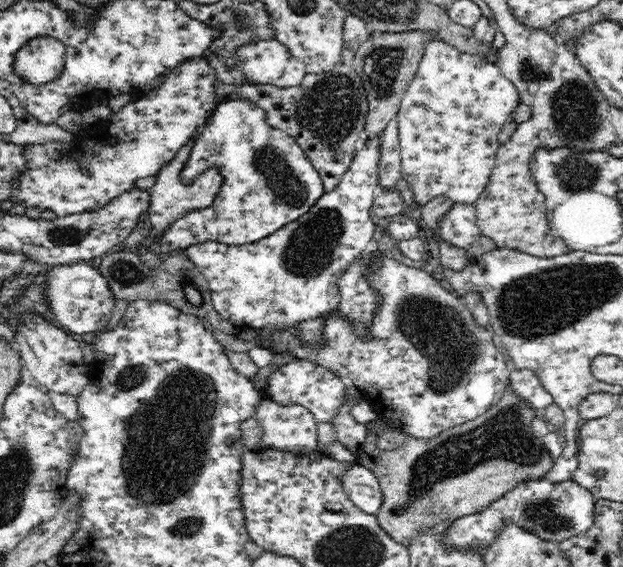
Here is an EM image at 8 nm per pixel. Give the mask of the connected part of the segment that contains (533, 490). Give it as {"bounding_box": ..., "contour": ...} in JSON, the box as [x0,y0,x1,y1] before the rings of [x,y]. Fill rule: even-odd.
{"bounding_box":[448,478,594,546],"contour":[[[544,478],[532,483],[519,484],[511,492],[492,503],[489,509],[477,515],[469,515],[457,521],[448,534],[448,540],[456,546],[465,544],[491,544],[491,538],[505,520],[514,520],[517,524],[536,532],[541,538],[557,543],[573,534],[585,532],[593,524],[594,494],[576,481],[559,486],[552,485]]]}

